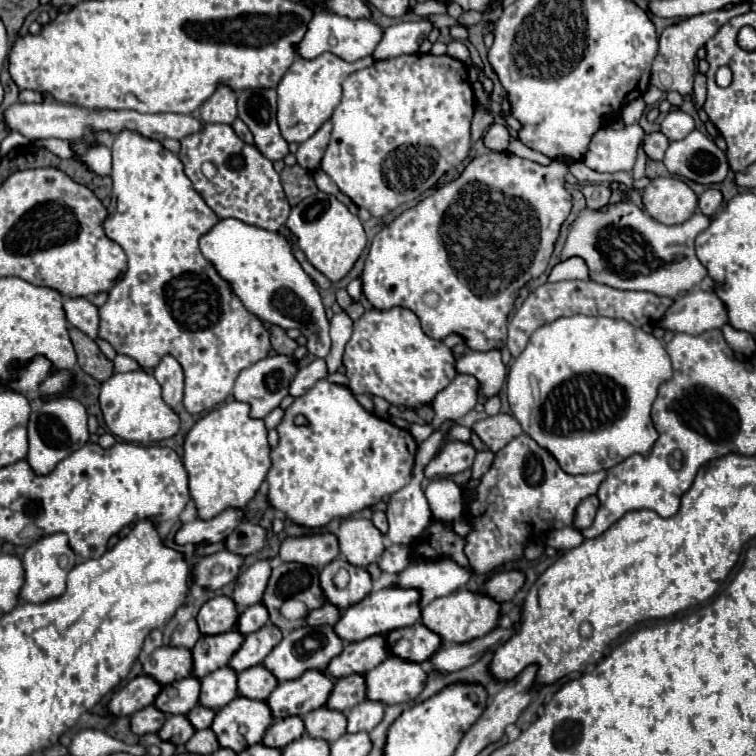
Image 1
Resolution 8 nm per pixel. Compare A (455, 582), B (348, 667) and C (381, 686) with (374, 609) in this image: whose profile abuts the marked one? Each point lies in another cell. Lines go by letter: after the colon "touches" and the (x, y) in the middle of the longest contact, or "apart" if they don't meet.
A: touches (414, 588)
B: touches (365, 638)
C: apart

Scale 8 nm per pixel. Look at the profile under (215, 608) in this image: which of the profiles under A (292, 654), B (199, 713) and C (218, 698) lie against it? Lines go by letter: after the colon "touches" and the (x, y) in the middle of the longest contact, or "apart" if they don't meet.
A: apart
B: apart
C: apart

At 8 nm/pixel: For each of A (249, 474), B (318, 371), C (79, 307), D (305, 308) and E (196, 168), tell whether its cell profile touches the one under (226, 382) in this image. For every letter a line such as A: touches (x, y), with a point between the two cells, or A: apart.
A: touches (217, 406)
B: apart
C: touches (98, 323)
D: touches (221, 275)
E: touches (195, 188)

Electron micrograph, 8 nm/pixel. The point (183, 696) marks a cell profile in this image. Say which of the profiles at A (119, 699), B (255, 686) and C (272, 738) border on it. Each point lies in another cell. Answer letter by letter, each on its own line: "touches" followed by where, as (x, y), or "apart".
A: touches (156, 695)
B: apart
C: apart

